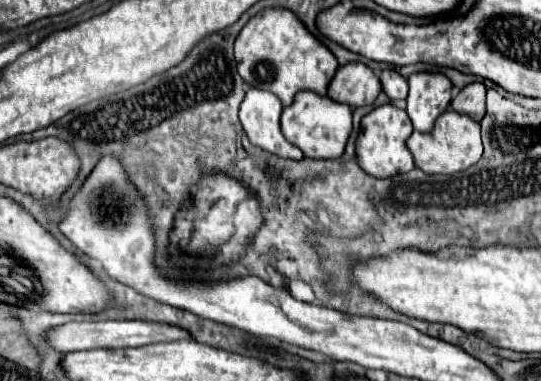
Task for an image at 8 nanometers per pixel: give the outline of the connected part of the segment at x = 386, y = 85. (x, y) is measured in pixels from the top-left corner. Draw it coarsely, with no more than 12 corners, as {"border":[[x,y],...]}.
{"border":[[384,70],[380,82],[390,100],[408,96],[408,80]]}

